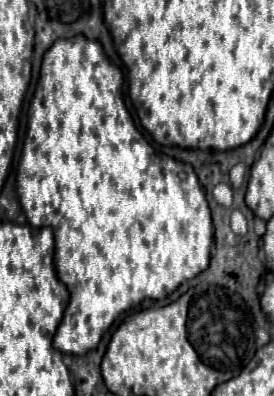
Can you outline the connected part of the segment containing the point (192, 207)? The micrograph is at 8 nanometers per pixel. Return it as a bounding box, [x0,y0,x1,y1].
[17,36,213,356]

